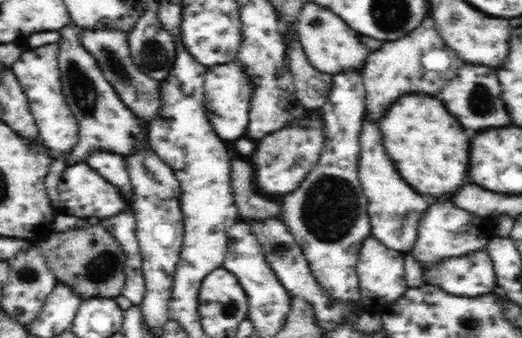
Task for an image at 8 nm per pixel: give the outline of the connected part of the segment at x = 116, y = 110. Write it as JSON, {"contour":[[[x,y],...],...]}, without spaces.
{"contour":[[[70,22],[57,32],[59,32],[57,44],[60,45],[57,66],[61,73],[61,89],[64,90],[65,101],[68,102],[72,115],[79,123],[78,144],[69,153],[52,160],[45,180],[47,195],[52,205],[59,210],[58,181],[63,170],[69,165],[87,160],[93,152],[111,152],[127,156],[133,151],[139,151],[139,145],[144,139],[144,125],[141,125],[141,120],[125,105],[113,85],[105,79],[96,59],[82,47],[78,27]]]}

